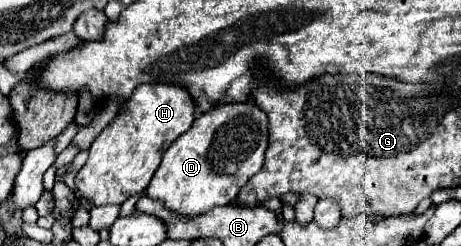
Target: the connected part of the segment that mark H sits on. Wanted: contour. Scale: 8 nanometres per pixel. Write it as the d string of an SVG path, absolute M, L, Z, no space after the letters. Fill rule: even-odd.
M140 85L128 99L128 105L120 107L118 115L94 139L88 161L76 177L80 193L96 207L108 203L120 205L130 195L144 193L162 161L162 153L172 145L172 141L190 129L194 115L196 103L182 85Z

